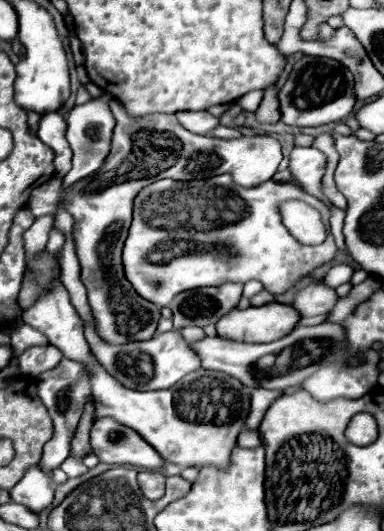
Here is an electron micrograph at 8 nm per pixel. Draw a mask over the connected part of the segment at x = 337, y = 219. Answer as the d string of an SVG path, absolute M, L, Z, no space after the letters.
M326 203L326 207L330 209L330 231L332 231L334 239L336 239L336 245L338 245L338 249L346 251L346 247L344 247L344 235L342 235L344 211L338 209L338 207L334 207L334 205L330 205L330 203Z

